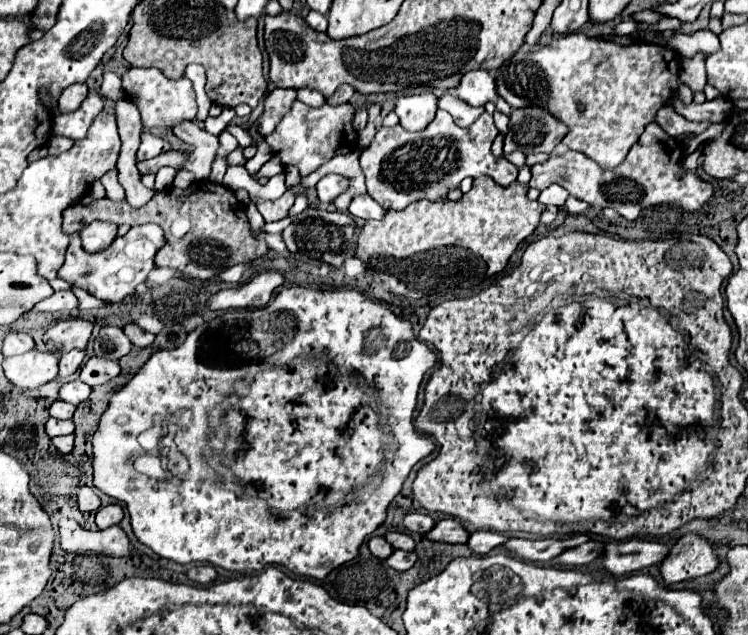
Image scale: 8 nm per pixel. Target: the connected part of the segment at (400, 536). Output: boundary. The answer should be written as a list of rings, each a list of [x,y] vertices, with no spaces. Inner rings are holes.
[[[388,531],[386,533],[386,541],[394,547],[394,549],[402,549],[402,551],[414,551],[414,539],[408,533],[400,533],[400,531]]]

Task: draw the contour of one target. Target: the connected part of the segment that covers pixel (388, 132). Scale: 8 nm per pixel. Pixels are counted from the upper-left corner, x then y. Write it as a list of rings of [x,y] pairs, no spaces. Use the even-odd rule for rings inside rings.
[[[438,111],[434,121],[418,133],[406,131],[402,125],[390,129],[378,129],[370,145],[360,153],[360,167],[366,175],[368,195],[376,199],[384,209],[406,209],[410,203],[420,199],[442,201],[446,193],[456,189],[466,177],[488,175],[498,185],[510,185],[518,169],[500,157],[494,157],[490,145],[498,129],[490,113],[482,113],[468,129],[458,127],[450,113]]]

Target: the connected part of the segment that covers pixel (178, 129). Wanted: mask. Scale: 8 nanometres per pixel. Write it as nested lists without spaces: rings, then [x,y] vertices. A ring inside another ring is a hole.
[[[182,121],[182,123],[174,125],[172,133],[178,139],[184,139],[184,143],[192,145],[188,151],[188,159],[186,159],[186,163],[180,165],[180,169],[192,171],[194,177],[200,181],[208,179],[210,167],[212,167],[212,161],[214,161],[214,155],[218,149],[218,137],[206,133],[192,121]]]

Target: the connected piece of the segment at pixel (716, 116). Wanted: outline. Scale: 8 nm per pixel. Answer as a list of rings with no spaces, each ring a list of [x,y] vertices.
[[[674,97],[670,101],[670,105],[674,107],[674,111],[690,121],[712,121],[712,123],[722,123],[726,121],[726,117],[732,113],[732,103],[724,97],[718,97],[714,101],[706,101],[702,105],[696,103],[682,103],[678,97]]]

